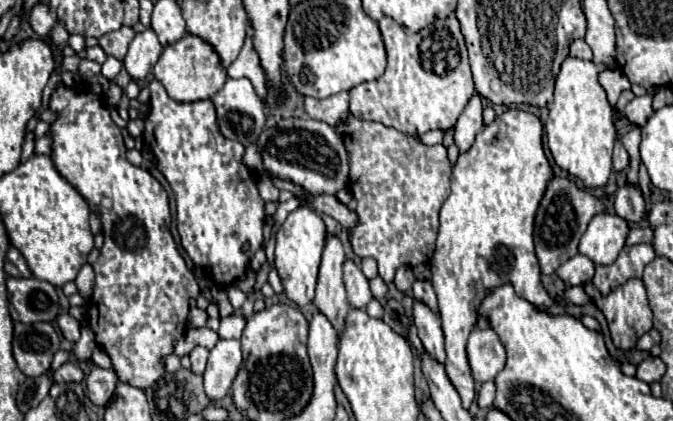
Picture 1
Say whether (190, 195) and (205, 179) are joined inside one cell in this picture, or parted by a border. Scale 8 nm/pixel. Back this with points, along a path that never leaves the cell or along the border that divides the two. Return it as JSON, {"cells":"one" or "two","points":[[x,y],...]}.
{"cells":"one","points":[[194,184]]}

